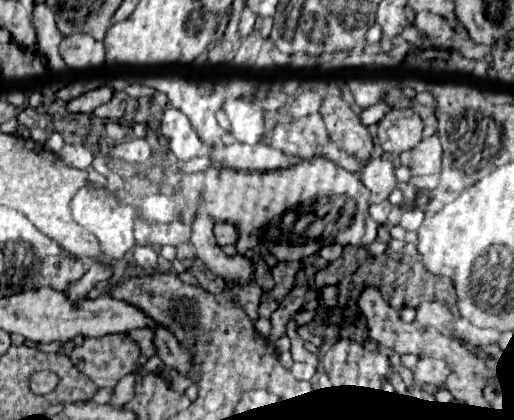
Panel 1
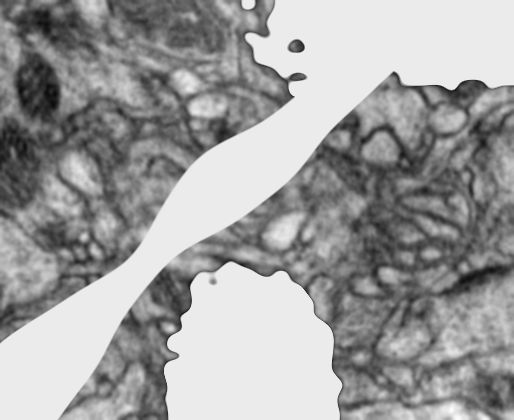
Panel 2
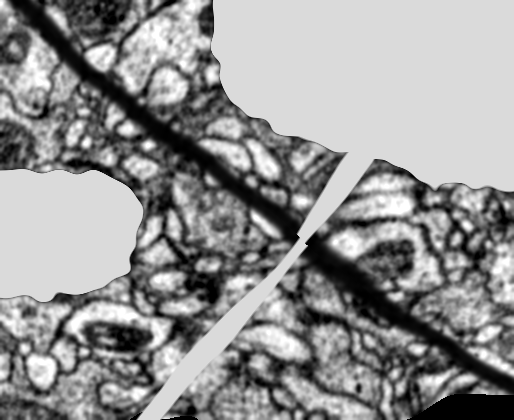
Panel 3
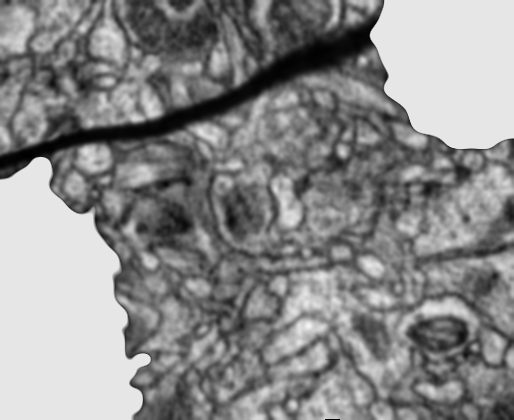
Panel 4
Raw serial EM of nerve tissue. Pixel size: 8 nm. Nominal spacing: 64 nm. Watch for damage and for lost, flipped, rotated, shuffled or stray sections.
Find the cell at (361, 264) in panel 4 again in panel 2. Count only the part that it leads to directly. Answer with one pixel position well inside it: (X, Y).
(401, 375)

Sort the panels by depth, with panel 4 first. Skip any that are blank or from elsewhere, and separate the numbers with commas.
4, 3, 2, 1

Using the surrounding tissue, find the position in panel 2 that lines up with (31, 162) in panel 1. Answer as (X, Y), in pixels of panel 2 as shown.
(485, 291)

